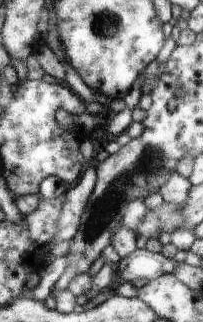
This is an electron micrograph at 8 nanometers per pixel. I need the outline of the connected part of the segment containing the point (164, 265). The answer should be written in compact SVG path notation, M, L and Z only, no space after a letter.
M136 248L128 257L116 265L119 282L146 281L164 274L173 274L178 269L178 262L166 259L161 253L152 253L146 248Z

